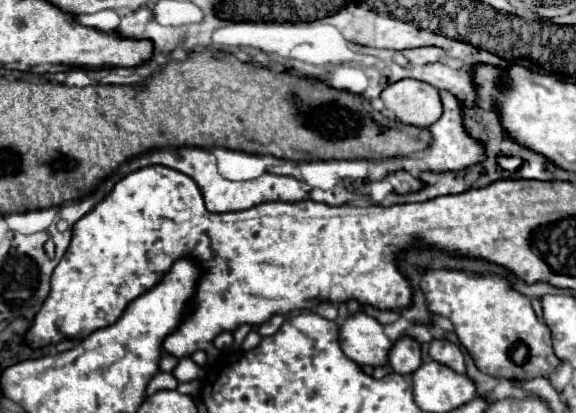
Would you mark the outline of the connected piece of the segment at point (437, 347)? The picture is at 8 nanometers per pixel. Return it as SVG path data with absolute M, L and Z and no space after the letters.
M435 339L431 341L431 349L429 355L433 361L443 363L447 367L451 367L457 373L465 373L465 363L463 363L463 353L457 345L453 345L447 339Z

